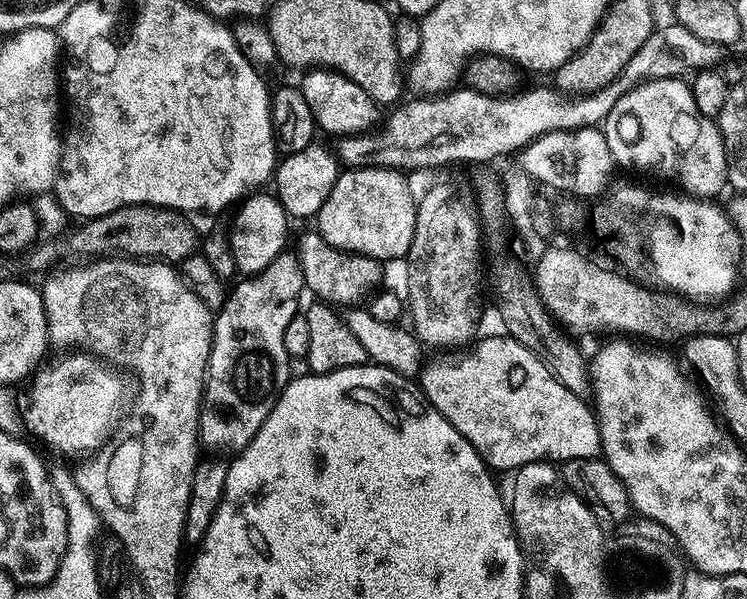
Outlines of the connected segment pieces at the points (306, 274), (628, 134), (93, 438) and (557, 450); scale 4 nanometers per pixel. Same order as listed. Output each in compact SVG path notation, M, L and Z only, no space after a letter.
M315 230L301 234L300 241L294 247L294 255L302 266L305 289L309 293L313 292L316 295L313 297L320 302L344 304L343 306L359 305L381 285L379 282L384 276L380 269L383 268L381 261L338 250L330 246L330 242L326 242L326 238L322 238Z
M683 79L648 80L634 90L622 94L614 102L614 110L606 114L602 131L606 146L610 146L613 165L624 168L637 168L640 172L653 172L656 176L665 176L673 180L677 189L689 196L716 198L728 184L726 150L720 137L720 130L715 119L700 115L694 106L691 87Z
M87 351L73 352L76 352L73 356L64 356L53 364L45 363L31 377L32 389L28 392L28 409L22 412L23 427L25 424L50 451L57 452L60 456L84 456L87 452L92 454L103 448L117 431L122 420L120 411L124 408L124 380L119 376L121 373Z
M507 334L499 335L477 339L461 360L456 350L444 350L433 355L436 356L433 360L425 359L418 373L418 388L424 399L458 430L458 434L468 439L492 470L515 470L527 464L599 457L600 425L596 423L596 413L589 401L578 398L578 394L570 394L522 342Z

